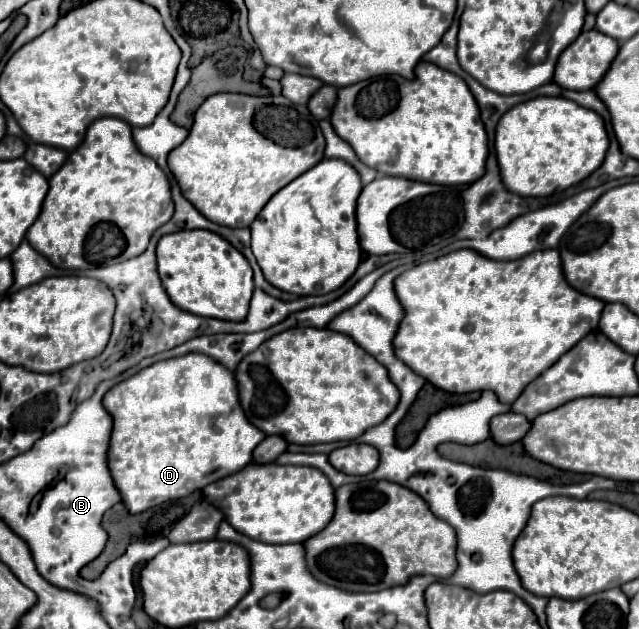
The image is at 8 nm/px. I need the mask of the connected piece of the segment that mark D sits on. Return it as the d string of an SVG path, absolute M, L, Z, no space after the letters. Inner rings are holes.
M203 353L163 359L141 369L133 377L117 383L103 397L103 405L115 419L109 445L109 469L123 503L133 515L165 501L187 497L213 481L241 471L241 467L253 461L253 449L265 439L265 433L249 423L239 403L233 371Z

